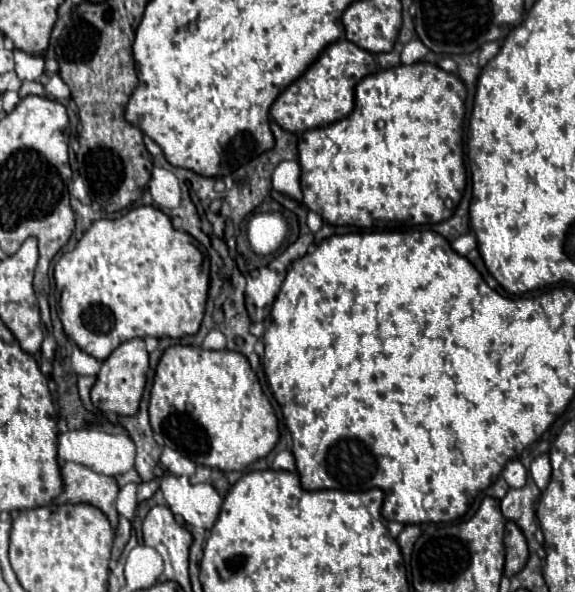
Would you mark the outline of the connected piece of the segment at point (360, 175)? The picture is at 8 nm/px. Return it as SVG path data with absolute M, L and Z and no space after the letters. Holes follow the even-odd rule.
M413 63L413 65L399 65L399 67L391 67L373 75L367 75L363 81L359 81L357 89L355 89L355 109L351 111L351 115L347 115L341 121L335 121L327 127L317 127L317 129L309 129L305 133L301 133L299 139L299 165L301 165L301 189L303 189L303 203L307 205L307 209L311 209L313 213L319 213L327 223L331 225L357 225L357 227L365 227L367 223L381 223L389 229L395 227L413 227L413 225L427 225L427 223L441 223L445 219L449 219L457 207L457 203L461 201L461 193L465 189L465 165L463 165L463 117L465 117L465 97L467 97L467 89L465 83L455 75L455 73L447 73L441 67L433 65L433 63ZM383 119L385 127L377 129L377 121Z

